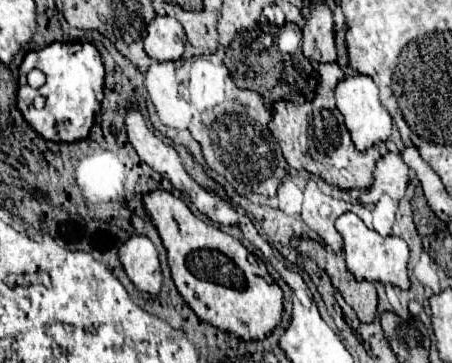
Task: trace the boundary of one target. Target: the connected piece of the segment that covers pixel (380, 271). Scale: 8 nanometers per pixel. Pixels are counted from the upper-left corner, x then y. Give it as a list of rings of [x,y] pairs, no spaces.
[[[344,212],[336,220],[336,230],[344,238],[344,254],[346,254],[346,264],[350,266],[350,272],[358,280],[370,280],[370,282],[382,282],[382,284],[392,284],[402,290],[410,288],[408,280],[408,258],[410,250],[408,244],[398,238],[398,236],[380,236],[376,230],[366,228],[366,224],[352,212]]]

